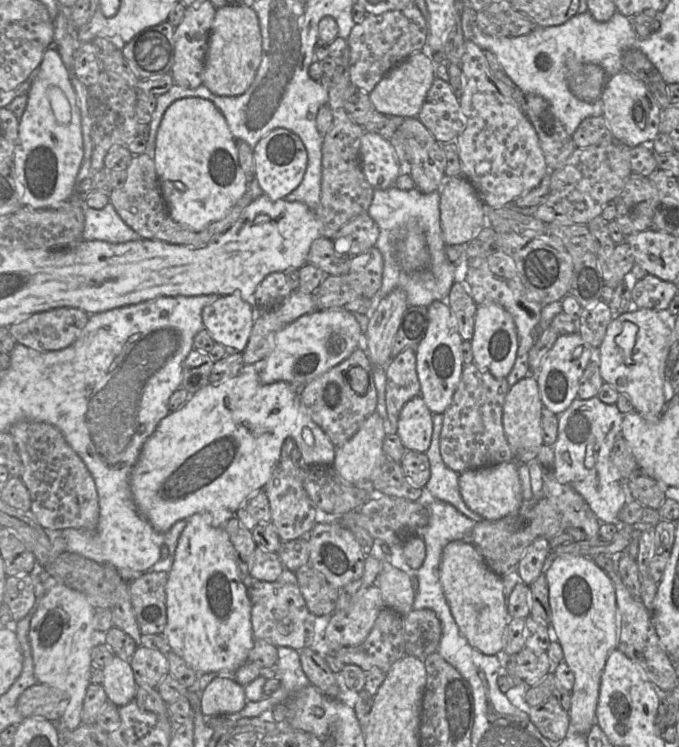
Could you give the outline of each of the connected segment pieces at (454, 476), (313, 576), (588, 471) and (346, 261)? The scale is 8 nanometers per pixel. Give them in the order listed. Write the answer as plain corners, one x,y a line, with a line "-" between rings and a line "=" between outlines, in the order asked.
433,414
431,443
425,454
430,463
430,478
426,484
427,498
446,502
455,507
468,519
480,523
485,519
470,510
464,503
459,489
459,474
443,462
439,441
443,424
443,414
=
309,564
300,567
295,576
308,610
315,616
330,616
335,611
340,590
=
597,397
588,400
576,398
572,404
558,416
558,436
552,446
554,451
554,465
552,473
561,484
571,486
589,505
592,512
601,523
622,526
618,519
620,509
626,504
626,497
622,488
622,481
616,468
610,460
610,453
618,436
621,435
623,420
615,404
609,405
601,402
=
319,237
311,244
307,263
319,268
325,275
338,276
348,273
351,258
338,254
331,239

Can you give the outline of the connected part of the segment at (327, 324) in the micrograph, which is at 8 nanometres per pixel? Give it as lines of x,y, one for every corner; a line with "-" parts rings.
316,309
296,319
275,336
275,348
265,358
259,373
262,384
286,382
292,386
307,384
348,358
358,348
361,330
354,314
346,310

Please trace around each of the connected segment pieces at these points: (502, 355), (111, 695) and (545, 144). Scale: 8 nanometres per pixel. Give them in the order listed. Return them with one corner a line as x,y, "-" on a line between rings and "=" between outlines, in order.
496,303
477,305
474,333
470,340
473,363
482,372
488,372
496,378
505,379
516,359
519,337
511,315
=
115,655
102,671
102,686
109,702
121,707
135,700
138,686
130,661
122,660
=
536,94
525,95
525,115
534,127
550,171
559,168
577,149
550,103

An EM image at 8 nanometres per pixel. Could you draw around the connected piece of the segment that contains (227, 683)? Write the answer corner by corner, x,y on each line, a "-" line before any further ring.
219,675
214,678
202,694
201,710
204,716
221,716
239,713
247,702
244,686
234,680
232,675

